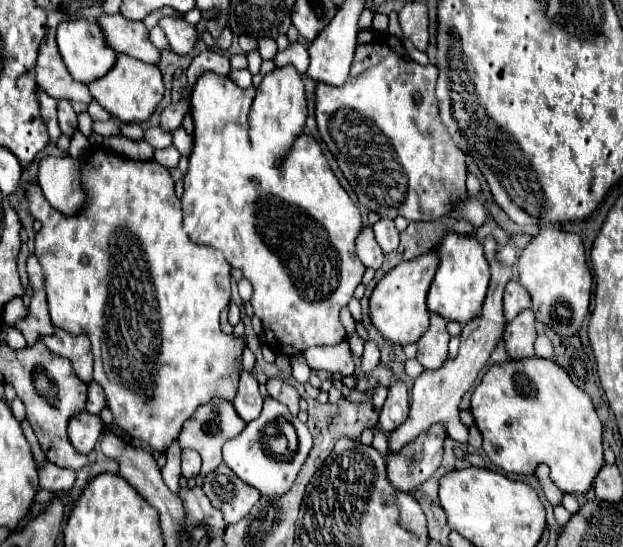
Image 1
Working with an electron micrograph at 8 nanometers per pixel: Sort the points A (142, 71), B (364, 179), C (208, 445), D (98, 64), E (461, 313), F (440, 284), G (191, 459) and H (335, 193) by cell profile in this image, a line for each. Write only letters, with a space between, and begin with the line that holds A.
A
B
C
D
E F
G
H

